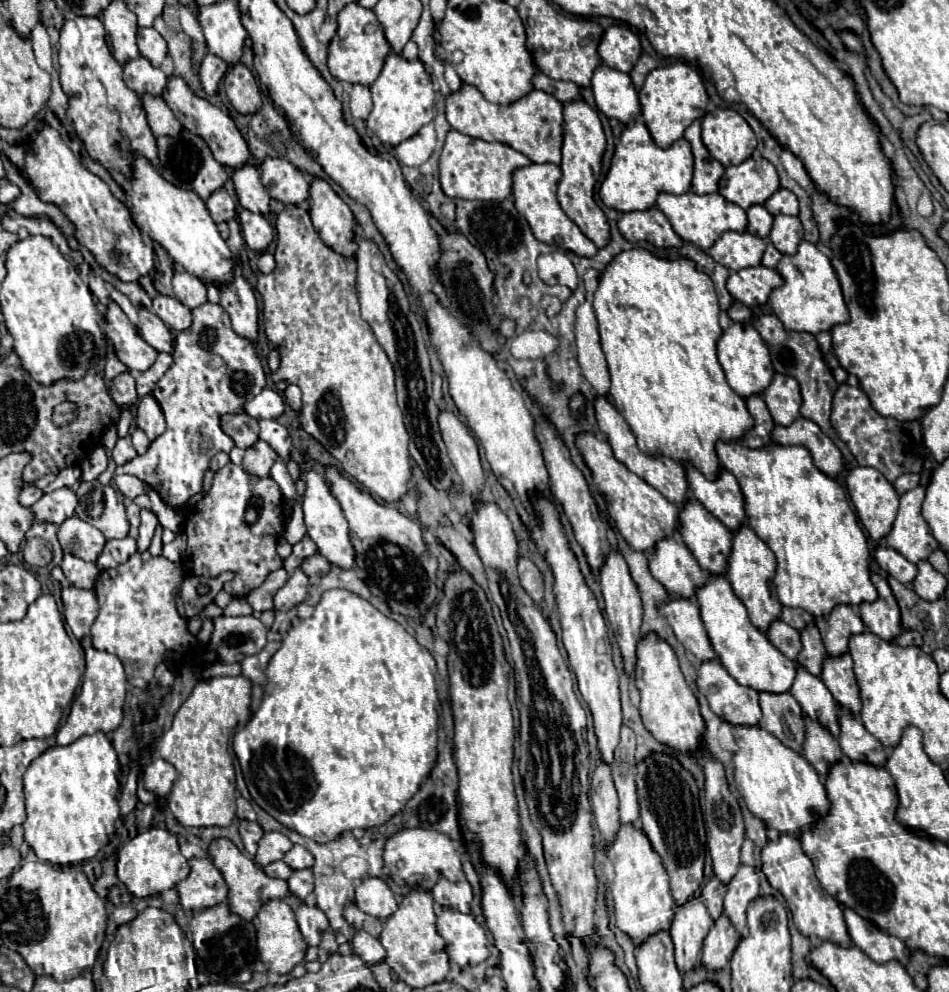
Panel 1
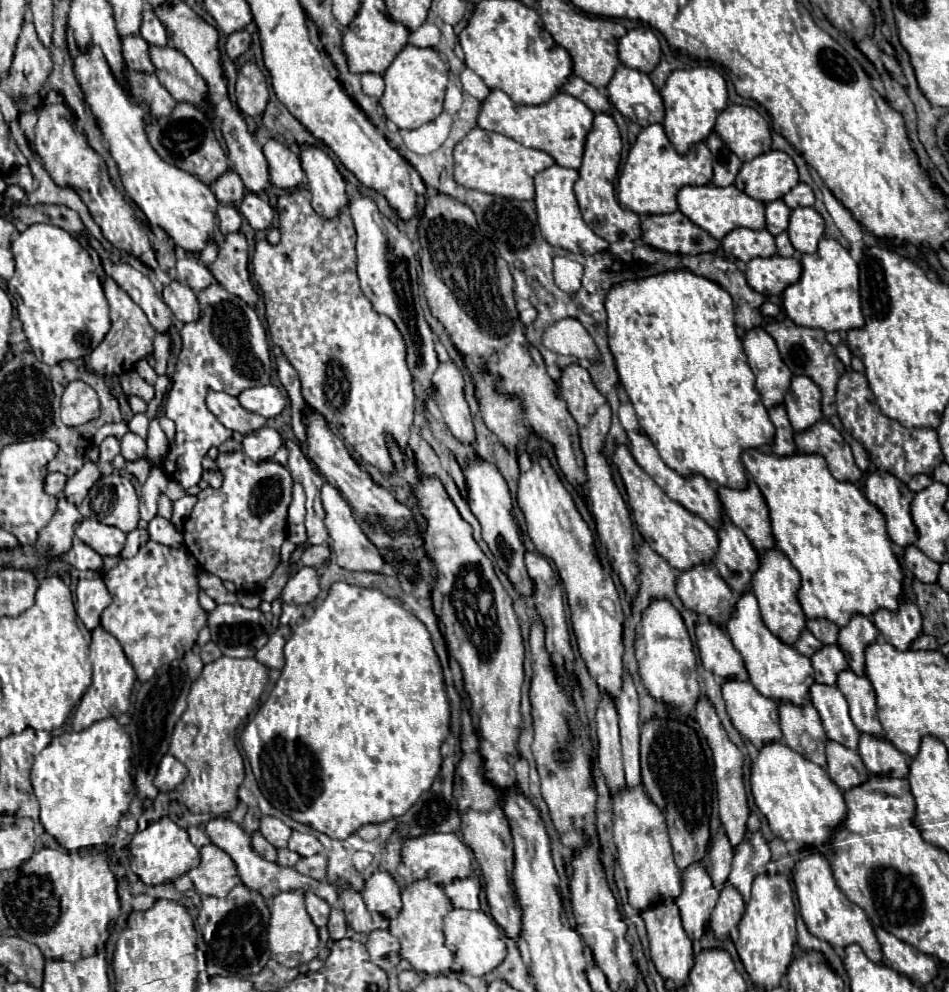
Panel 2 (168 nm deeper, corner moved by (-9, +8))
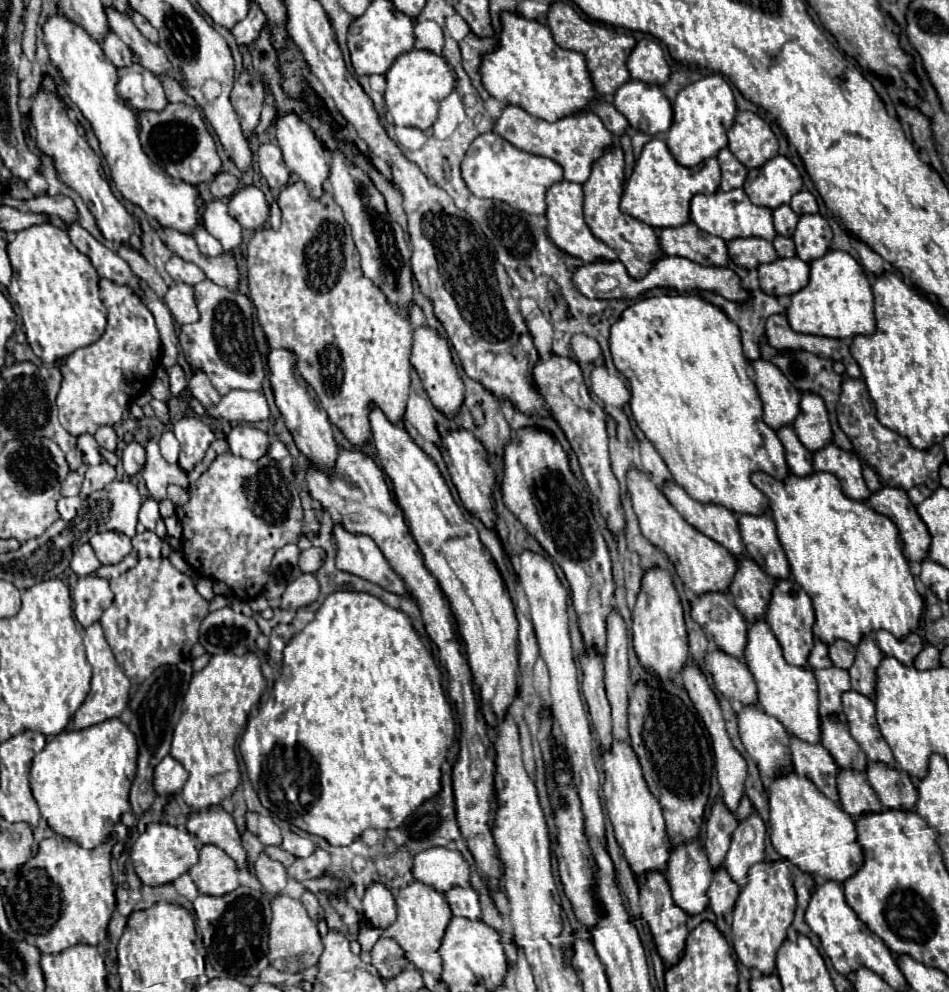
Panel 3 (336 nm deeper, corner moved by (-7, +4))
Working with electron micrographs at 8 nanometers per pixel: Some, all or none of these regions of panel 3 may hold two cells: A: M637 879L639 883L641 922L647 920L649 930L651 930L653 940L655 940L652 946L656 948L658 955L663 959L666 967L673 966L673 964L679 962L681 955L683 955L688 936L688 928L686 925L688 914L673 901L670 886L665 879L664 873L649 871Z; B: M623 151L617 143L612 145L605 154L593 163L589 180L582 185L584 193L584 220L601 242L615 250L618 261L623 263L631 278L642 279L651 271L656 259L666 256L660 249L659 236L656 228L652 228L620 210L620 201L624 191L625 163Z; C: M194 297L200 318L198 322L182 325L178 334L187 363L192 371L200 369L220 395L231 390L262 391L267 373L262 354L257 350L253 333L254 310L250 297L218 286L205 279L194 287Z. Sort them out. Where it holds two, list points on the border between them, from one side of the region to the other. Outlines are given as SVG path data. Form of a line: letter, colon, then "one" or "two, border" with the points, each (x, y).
A: one
B: one
C: one

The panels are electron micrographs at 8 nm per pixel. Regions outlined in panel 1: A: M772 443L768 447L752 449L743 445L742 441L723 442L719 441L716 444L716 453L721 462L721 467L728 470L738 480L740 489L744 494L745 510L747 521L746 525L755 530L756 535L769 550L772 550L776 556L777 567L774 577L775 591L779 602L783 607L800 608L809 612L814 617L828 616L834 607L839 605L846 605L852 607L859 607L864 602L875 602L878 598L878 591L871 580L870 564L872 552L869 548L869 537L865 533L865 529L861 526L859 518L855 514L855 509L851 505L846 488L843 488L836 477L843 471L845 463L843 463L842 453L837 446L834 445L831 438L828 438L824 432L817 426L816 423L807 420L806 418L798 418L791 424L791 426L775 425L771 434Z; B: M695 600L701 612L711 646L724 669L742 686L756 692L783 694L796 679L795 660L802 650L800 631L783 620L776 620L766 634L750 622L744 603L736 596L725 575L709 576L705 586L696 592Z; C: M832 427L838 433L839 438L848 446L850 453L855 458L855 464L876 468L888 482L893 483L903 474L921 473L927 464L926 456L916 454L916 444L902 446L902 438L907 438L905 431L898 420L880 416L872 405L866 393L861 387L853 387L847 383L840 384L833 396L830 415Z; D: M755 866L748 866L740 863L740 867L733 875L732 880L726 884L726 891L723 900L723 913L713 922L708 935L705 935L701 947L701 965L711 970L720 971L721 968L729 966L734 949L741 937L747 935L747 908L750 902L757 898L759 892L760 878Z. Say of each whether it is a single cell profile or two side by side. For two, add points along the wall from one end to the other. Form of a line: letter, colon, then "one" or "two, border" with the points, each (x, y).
A: two, border (772, 443), (779, 445), (803, 445), (809, 451), (813, 463), (821, 471), (835, 479)
B: two, border (766, 634), (766, 637), (782, 653), (794, 661)
C: one
D: two, border (723, 913), (732, 924), (741, 936)

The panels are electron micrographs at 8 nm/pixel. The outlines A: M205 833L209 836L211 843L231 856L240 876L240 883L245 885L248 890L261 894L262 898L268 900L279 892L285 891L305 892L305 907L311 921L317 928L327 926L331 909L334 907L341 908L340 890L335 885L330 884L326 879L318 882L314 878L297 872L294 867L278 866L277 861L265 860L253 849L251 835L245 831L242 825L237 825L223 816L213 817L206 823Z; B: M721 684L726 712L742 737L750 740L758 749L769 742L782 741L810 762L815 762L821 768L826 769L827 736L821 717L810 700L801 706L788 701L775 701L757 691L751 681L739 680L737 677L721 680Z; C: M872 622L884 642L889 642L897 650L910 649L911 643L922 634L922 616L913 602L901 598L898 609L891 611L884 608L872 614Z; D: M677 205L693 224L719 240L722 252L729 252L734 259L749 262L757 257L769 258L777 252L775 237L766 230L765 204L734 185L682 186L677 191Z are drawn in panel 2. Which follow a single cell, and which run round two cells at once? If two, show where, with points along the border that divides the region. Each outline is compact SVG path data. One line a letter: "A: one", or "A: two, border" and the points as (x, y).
A: two, border (305, 893), (312, 891), (332, 908)
B: two, border (778, 701), (777, 713), (782, 740)
C: one
D: two, border (765, 229), (750, 229), (739, 226), (729, 231), (719, 240)

